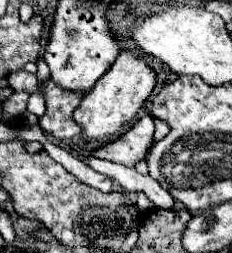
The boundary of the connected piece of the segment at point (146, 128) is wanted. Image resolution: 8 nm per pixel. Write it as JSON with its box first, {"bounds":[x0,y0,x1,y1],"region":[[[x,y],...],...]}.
{"bounds":[94,115,154,167],"region":[[[144,115],[126,135],[116,139],[114,143],[108,143],[94,151],[94,157],[120,163],[126,167],[134,167],[138,161],[142,161],[148,153],[148,149],[154,143],[154,129],[152,129],[152,117]]]}

